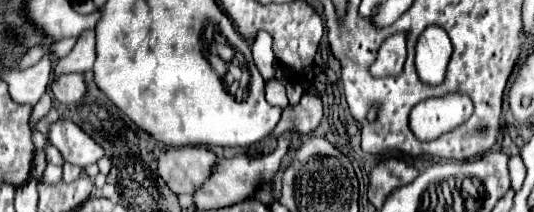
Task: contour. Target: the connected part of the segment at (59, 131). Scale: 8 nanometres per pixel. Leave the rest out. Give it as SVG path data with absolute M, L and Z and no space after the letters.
M57 120L49 126L49 142L61 152L65 162L85 168L103 156L103 148L71 120Z

